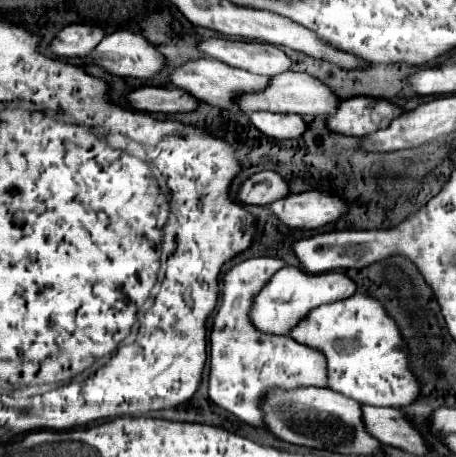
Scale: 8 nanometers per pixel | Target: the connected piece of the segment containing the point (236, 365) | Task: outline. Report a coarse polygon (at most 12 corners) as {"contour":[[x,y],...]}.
{"contour":[[283,261],[223,275],[209,399],[263,427],[271,387],[327,387],[321,353],[249,323]]}

